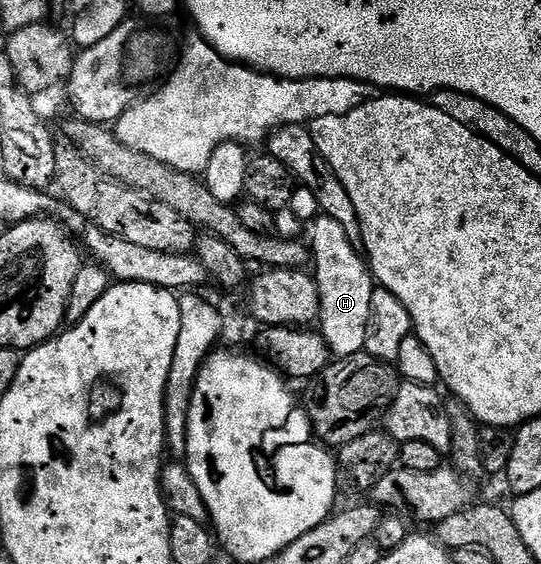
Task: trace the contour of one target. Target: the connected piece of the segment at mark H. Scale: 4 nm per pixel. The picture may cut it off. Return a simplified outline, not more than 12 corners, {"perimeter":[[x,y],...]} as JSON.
{"perimeter":[[339,220],[312,226],[319,333],[360,354],[375,289]]}

